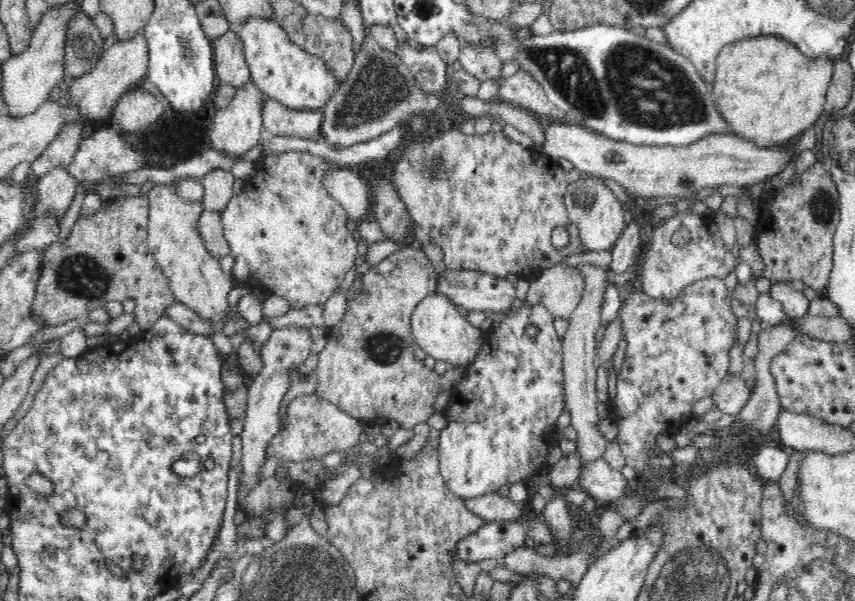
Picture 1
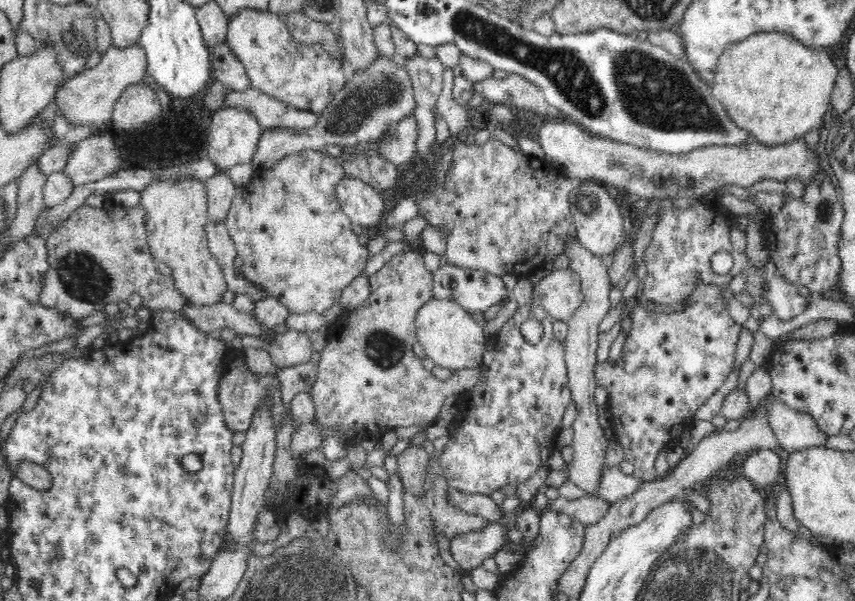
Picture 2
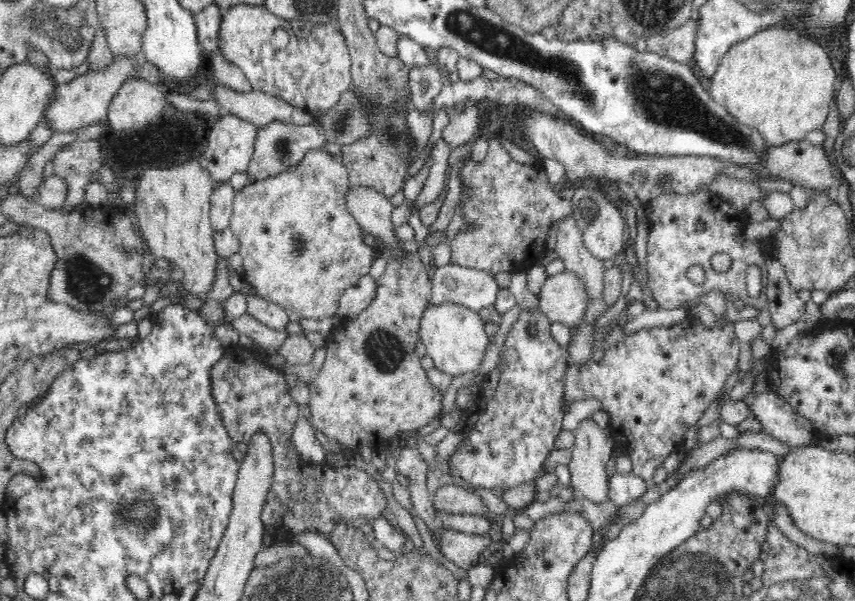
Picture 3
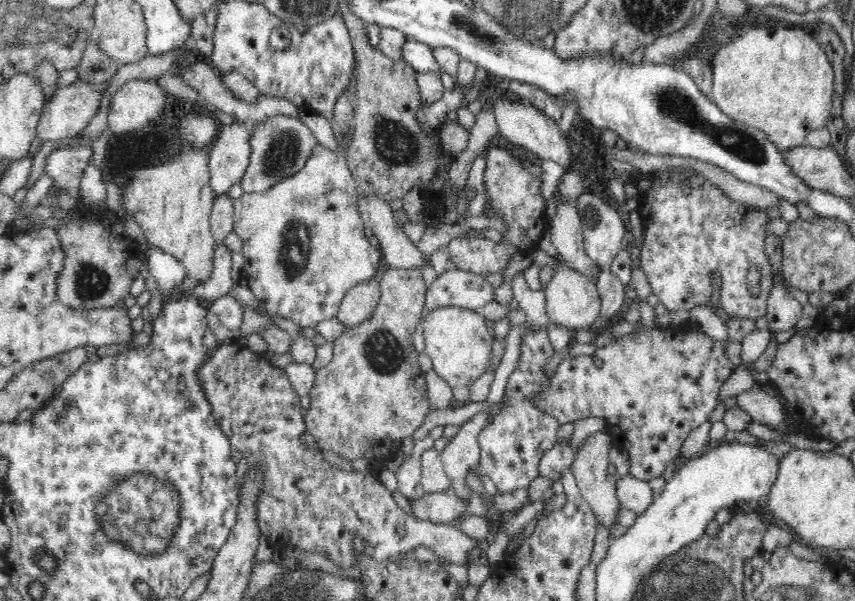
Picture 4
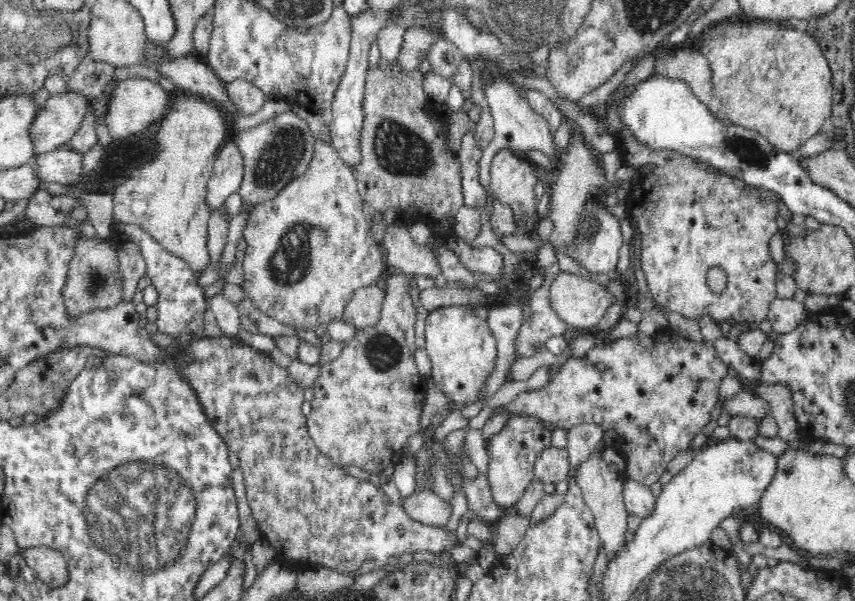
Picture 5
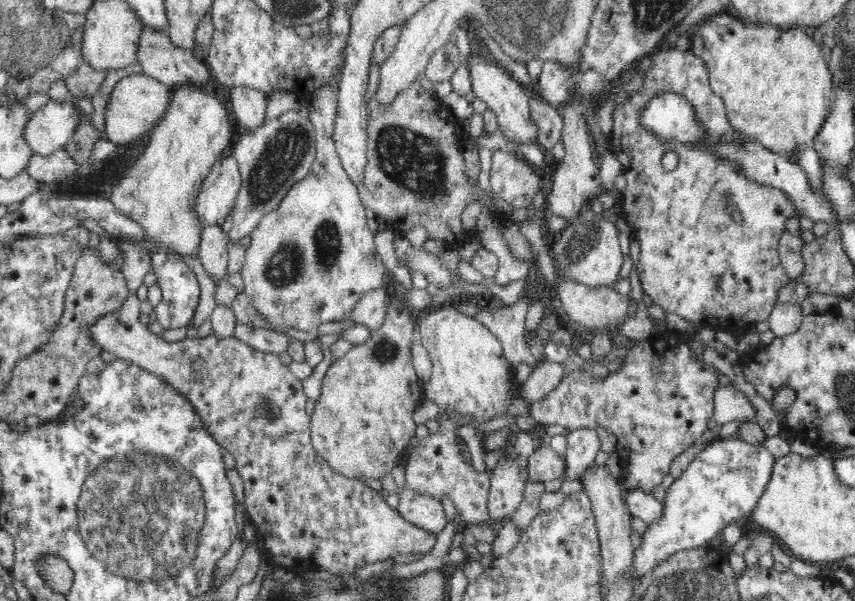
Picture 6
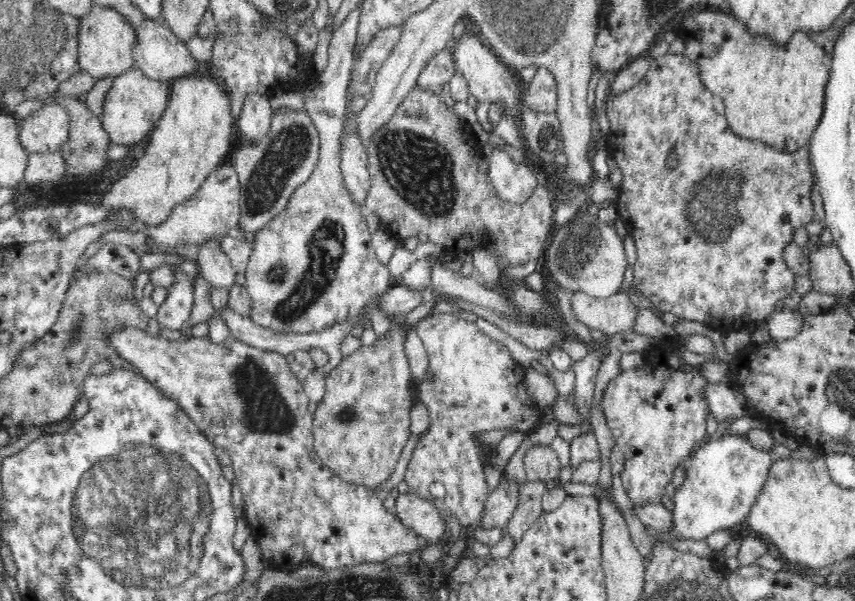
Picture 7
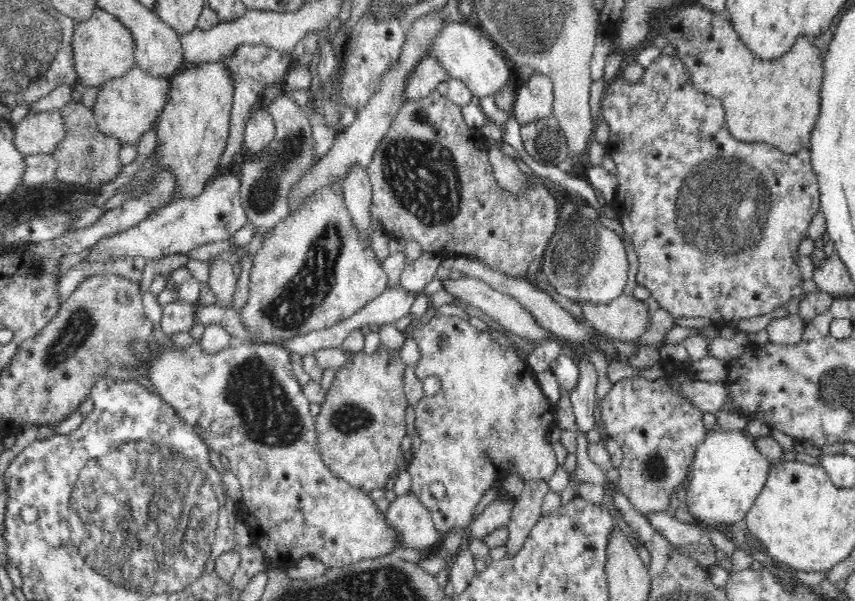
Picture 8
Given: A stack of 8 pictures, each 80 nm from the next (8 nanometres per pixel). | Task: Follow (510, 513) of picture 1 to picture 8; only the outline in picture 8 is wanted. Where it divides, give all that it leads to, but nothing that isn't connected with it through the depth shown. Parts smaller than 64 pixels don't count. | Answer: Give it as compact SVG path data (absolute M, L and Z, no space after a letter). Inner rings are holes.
M411 492L398 496L383 515L399 536L399 552L405 548L424 549L440 538L430 511Z

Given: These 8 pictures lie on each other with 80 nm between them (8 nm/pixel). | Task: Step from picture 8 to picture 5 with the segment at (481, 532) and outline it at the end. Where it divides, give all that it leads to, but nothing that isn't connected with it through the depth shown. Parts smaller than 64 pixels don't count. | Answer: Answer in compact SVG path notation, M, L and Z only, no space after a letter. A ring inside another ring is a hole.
M528 415L528 418L524 416L516 416L508 422L508 426L496 434L488 446L488 455L489 455L489 466L487 471L487 478L489 479L491 487L491 496L496 501L496 505L500 508L514 508L518 500L524 494L525 489L530 485L530 482L533 482L533 473L535 464L539 460L540 454L542 454L542 448L546 449L546 446L550 446L550 430L546 430L544 426L540 426L540 418L532 415Z

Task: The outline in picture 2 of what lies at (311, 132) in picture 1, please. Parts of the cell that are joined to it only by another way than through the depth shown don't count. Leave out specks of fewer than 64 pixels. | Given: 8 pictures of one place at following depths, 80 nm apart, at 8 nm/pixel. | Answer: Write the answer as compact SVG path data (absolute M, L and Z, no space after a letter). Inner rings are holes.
M253 87L244 91L229 90L222 106L223 108L243 108L251 112L263 130L284 127L301 131L312 128L319 119L319 115L313 112L290 107Z

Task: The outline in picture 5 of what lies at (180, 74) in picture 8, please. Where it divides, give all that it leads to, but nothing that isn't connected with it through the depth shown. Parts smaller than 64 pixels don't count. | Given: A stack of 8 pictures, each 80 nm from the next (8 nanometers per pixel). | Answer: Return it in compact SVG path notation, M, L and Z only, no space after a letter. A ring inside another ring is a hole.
M187 94L176 98L172 108L161 119L155 134L157 149L153 159L143 162L142 168L134 170L128 176L128 180L124 180L122 186L118 186L114 192L113 221L120 224L134 224L142 228L149 238L188 263L196 277L208 268L211 262L210 251L207 248L208 222L211 215L206 201L207 182L212 174L216 152L231 132L222 114L218 105L196 95Z

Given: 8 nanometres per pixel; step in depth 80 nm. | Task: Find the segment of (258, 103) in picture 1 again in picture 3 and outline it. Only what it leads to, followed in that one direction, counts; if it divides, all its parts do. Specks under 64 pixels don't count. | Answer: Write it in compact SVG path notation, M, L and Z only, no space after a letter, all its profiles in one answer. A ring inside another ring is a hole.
M222 112L214 118L214 121L211 121L208 128L208 147L204 152L206 156L204 166L209 171L214 183L224 184L224 182L229 182L236 172L247 170L255 149L256 137L257 126L242 120L235 114Z

